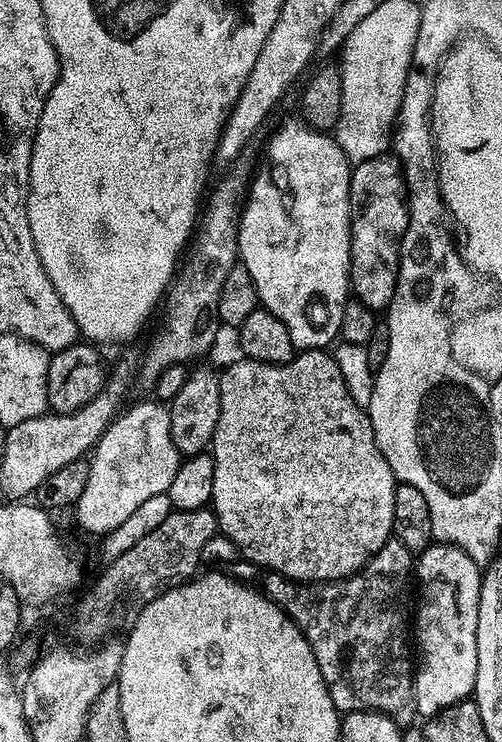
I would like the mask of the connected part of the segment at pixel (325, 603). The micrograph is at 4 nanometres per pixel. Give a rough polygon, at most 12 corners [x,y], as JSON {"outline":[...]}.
{"outline":[[390,538],[342,580],[270,571],[337,712],[417,719],[408,579]]}

